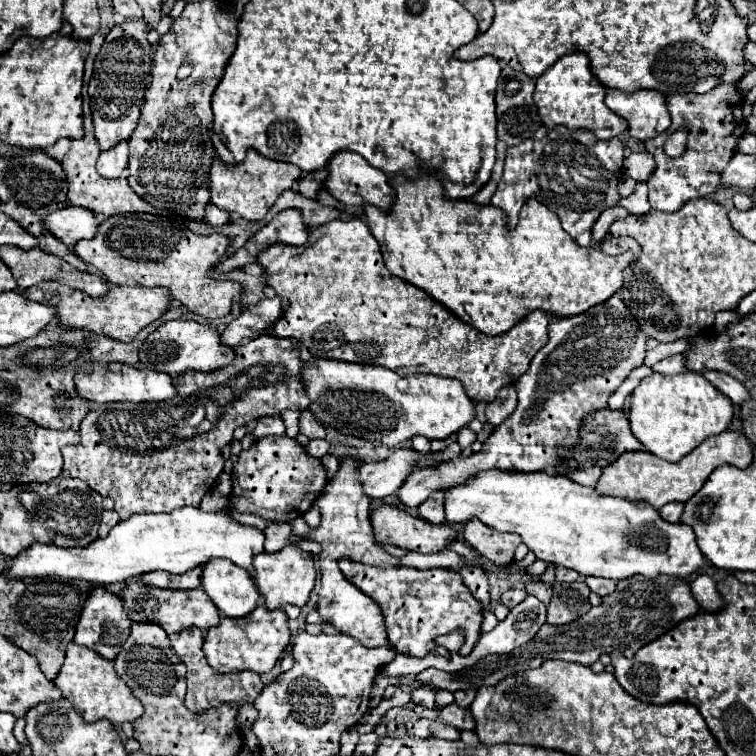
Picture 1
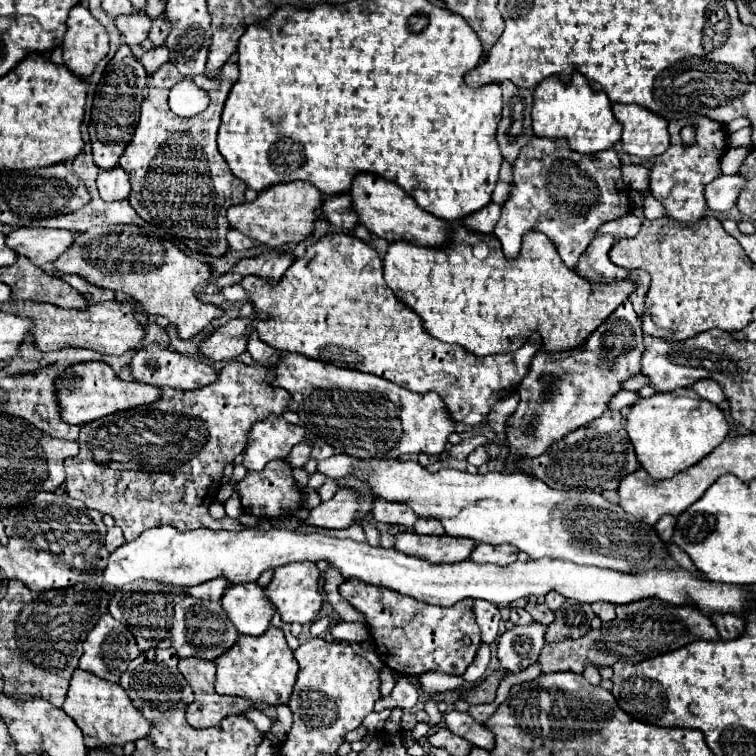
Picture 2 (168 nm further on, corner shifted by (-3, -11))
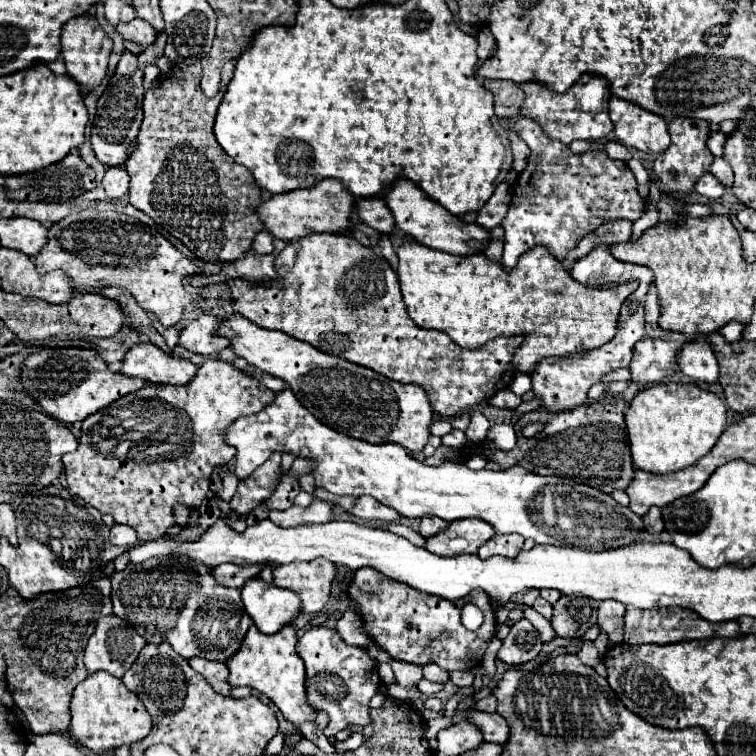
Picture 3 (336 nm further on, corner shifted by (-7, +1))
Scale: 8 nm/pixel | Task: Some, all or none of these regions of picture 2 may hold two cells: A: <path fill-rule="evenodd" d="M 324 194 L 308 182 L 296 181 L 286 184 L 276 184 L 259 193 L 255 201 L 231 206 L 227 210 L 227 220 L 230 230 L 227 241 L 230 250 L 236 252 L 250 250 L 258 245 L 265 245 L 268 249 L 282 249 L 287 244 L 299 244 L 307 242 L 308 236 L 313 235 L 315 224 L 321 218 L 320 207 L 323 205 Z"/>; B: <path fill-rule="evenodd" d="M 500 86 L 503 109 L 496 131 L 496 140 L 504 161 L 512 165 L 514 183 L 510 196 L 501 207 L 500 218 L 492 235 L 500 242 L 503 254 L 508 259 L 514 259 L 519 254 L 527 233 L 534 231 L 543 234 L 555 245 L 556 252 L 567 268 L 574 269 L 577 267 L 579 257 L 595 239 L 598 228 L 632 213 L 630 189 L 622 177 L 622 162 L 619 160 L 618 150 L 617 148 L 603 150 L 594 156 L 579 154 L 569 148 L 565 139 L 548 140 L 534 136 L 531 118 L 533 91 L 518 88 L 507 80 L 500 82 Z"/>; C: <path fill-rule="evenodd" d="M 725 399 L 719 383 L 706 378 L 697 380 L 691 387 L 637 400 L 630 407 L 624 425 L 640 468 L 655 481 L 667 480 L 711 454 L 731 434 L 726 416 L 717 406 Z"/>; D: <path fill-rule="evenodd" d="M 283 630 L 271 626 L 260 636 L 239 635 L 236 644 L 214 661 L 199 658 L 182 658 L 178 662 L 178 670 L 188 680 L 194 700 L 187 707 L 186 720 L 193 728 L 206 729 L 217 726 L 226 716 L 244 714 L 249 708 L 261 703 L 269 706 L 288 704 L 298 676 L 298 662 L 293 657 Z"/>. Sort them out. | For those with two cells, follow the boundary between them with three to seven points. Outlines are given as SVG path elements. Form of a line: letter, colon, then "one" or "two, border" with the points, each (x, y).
A: two, border (230, 228), (238, 229), (257, 243)
B: two, border (533, 134), (514, 159), (513, 165)
C: two, border (690, 388), (703, 397), (716, 405)
D: two, border (214, 661), (214, 688), (221, 694), (239, 695), (249, 699), (255, 705)

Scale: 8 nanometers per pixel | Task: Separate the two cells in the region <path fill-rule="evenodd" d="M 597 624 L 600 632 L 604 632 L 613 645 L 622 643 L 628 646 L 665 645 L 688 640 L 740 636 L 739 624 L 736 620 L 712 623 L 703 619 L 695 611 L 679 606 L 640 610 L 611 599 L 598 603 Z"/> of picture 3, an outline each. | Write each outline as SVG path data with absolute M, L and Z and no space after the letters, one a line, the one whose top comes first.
M607 599L598 603L597 624L613 645L622 644L625 612L626 605L617 600Z
M626 605L622 643L628 646L665 645L688 640L736 638L736 636L740 636L739 624L736 620L712 623L703 619L695 611L679 606L640 610Z

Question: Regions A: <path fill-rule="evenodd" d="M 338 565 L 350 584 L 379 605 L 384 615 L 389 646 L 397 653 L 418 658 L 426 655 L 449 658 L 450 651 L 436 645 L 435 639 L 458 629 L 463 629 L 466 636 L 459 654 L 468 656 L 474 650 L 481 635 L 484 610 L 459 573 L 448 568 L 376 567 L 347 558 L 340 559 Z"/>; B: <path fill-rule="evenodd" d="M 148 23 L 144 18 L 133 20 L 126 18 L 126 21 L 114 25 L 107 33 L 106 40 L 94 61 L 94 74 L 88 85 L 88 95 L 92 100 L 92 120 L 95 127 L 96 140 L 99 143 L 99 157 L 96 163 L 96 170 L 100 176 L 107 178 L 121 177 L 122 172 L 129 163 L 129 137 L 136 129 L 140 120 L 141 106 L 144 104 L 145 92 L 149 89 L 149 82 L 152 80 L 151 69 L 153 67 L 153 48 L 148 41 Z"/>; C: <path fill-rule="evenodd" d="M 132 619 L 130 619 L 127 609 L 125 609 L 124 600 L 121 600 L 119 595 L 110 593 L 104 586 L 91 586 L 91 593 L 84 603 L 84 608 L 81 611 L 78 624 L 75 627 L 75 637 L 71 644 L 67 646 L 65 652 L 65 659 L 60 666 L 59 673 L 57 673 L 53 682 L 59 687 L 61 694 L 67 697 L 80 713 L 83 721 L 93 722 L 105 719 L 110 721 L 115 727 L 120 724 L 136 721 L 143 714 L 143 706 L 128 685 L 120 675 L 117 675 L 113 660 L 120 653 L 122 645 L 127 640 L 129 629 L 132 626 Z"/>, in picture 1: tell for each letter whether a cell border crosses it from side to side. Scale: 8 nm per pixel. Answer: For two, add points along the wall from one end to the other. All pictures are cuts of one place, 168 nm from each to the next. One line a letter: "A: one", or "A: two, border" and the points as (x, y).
A: one
B: two, border (126, 140), (120, 140), (111, 147), (100, 151)
C: two, border (73, 641), (92, 648), (100, 655), (112, 660)

